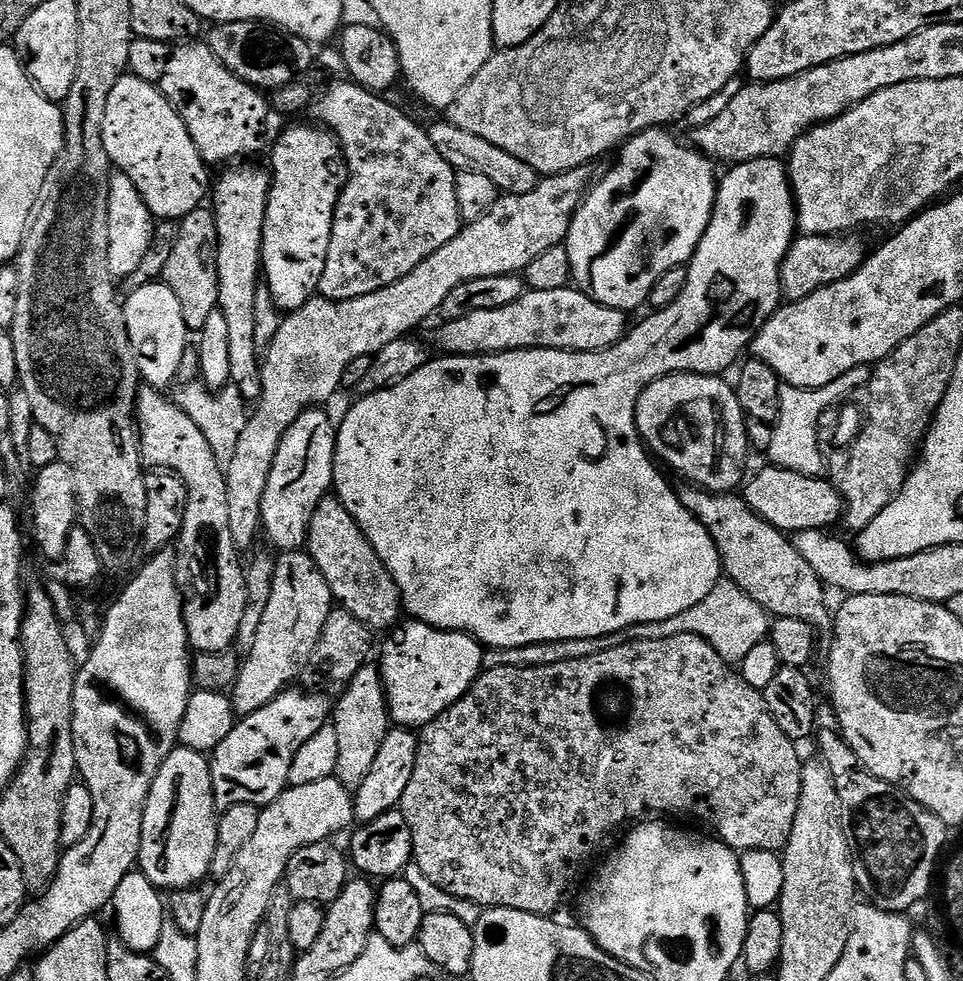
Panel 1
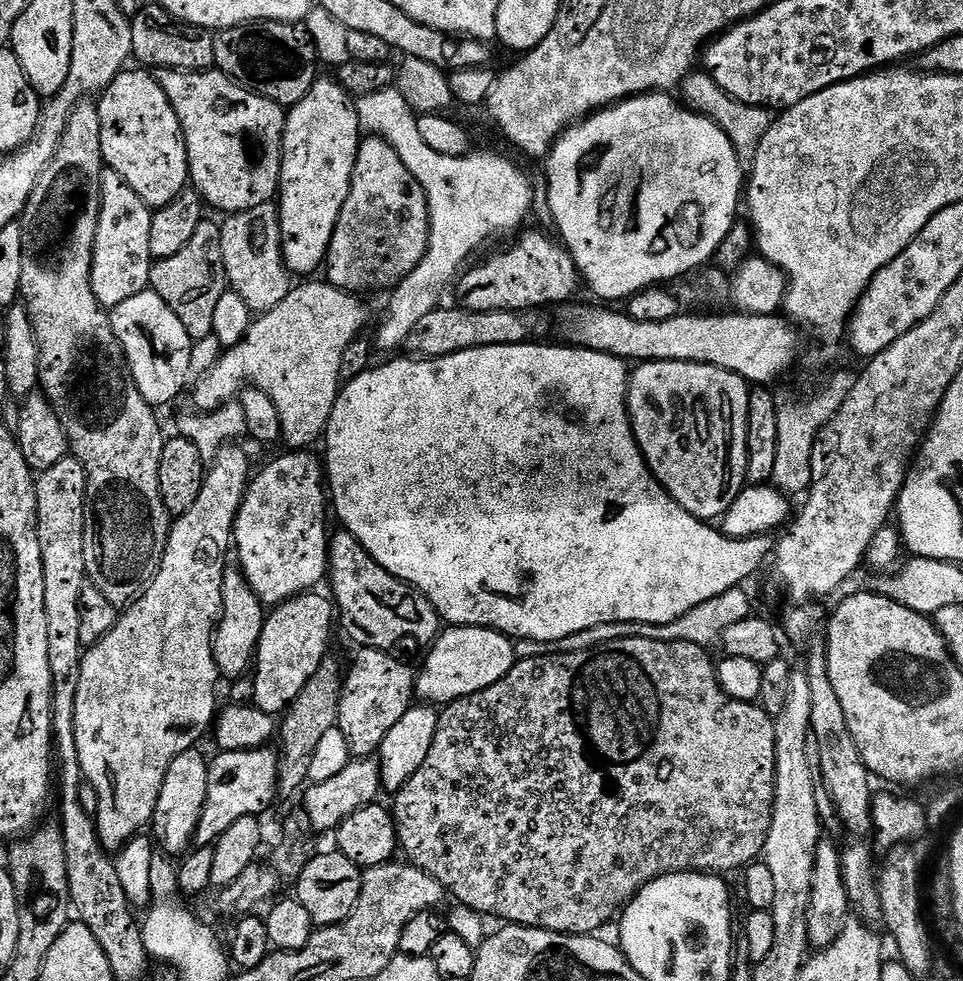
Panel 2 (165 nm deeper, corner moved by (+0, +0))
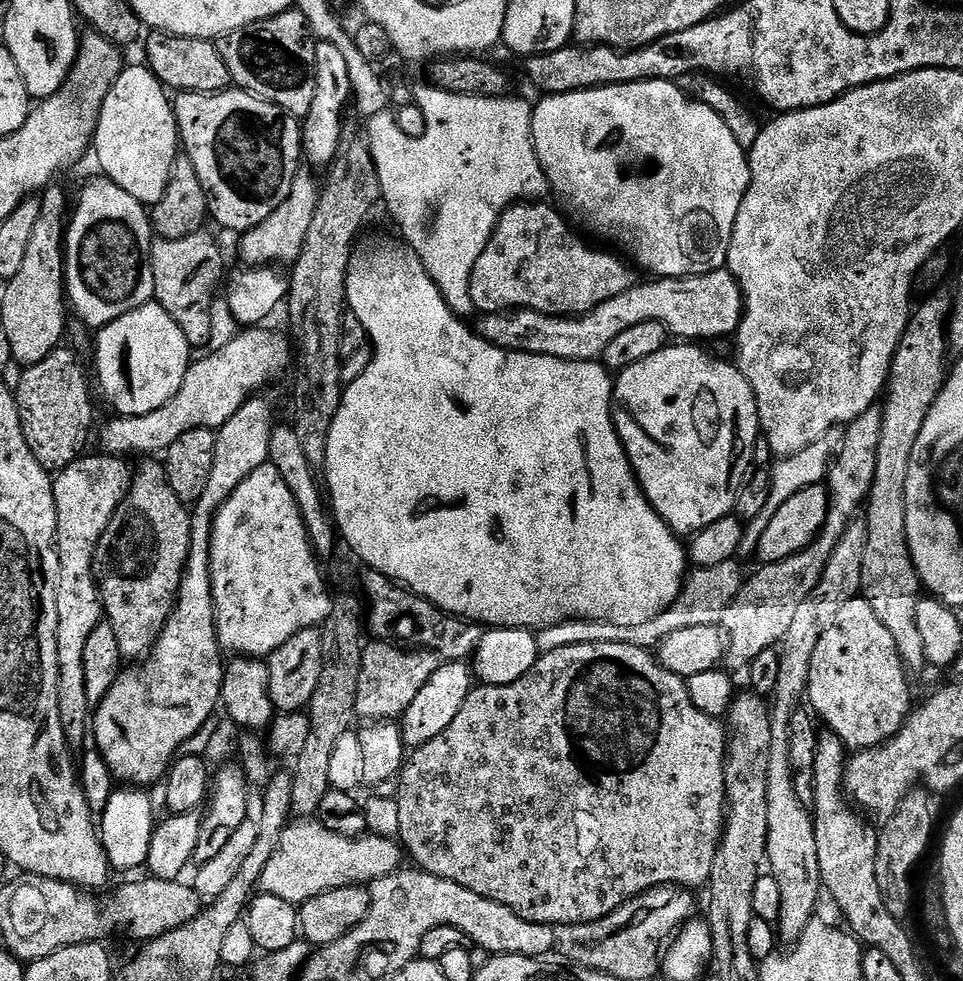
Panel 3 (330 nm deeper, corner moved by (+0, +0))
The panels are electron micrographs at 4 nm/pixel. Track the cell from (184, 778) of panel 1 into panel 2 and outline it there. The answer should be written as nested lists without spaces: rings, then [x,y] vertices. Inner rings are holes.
[[[193,750],[178,754],[178,758],[170,762],[170,770],[166,770],[150,828],[156,831],[155,843],[173,858],[183,857],[193,847],[198,818],[202,818],[208,797],[208,765],[206,756],[204,760],[200,750]]]

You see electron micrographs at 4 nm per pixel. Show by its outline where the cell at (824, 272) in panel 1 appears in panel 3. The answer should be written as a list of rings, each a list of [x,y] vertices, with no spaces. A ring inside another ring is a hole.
[[[721,270],[718,272],[707,272],[701,276],[681,276],[679,278],[656,278],[651,281],[653,284],[642,284],[634,286],[630,290],[626,290],[622,294],[618,294],[614,298],[610,298],[606,302],[600,304],[594,310],[587,312],[585,316],[546,316],[541,312],[529,312],[527,310],[509,310],[507,312],[485,313],[478,319],[477,326],[474,326],[477,335],[487,341],[488,344],[495,346],[495,348],[506,349],[510,352],[529,352],[530,354],[546,354],[550,358],[562,358],[563,360],[594,360],[599,361],[605,355],[610,346],[610,342],[614,342],[614,338],[618,338],[618,334],[622,334],[622,330],[630,330],[630,326],[638,326],[646,322],[654,322],[661,324],[665,333],[672,332],[684,342],[704,342],[700,340],[716,340],[719,336],[731,337],[736,329],[740,326],[740,318],[744,314],[744,293],[740,291],[740,284],[732,277],[731,272]]]

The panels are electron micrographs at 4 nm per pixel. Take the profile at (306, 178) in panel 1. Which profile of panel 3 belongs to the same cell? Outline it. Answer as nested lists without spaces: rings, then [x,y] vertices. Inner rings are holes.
[[[317,43],[316,45],[316,85],[314,86],[314,103],[310,106],[310,114],[302,118],[302,156],[313,164],[313,169],[327,169],[338,154],[340,141],[344,139],[344,103],[352,98],[350,74],[346,70],[346,62],[335,46]]]

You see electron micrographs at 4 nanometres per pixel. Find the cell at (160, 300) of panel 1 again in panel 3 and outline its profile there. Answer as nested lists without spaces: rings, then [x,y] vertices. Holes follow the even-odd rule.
[[[149,302],[138,306],[138,310],[130,310],[130,314],[122,314],[105,328],[99,329],[96,336],[96,376],[100,379],[100,388],[108,399],[116,416],[141,416],[150,414],[150,410],[158,410],[158,406],[166,405],[178,390],[182,390],[182,380],[192,360],[193,349],[186,342],[186,334],[178,330],[178,322],[166,314],[161,304]]]

